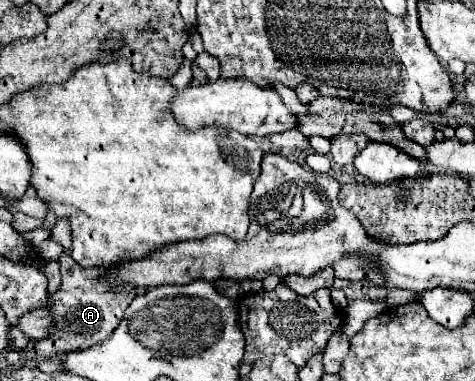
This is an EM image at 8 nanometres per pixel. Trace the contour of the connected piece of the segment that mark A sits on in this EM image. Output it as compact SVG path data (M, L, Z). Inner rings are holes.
M62 250L60 254L60 270L62 270L62 284L52 294L52 330L46 340L38 340L34 344L34 350L42 358L62 358L70 352L84 350L90 346L100 344L106 340L120 320L124 318L124 310L134 300L136 292L132 284L102 284L98 282L98 274L102 268L82 268L76 260L72 260L68 250Z

